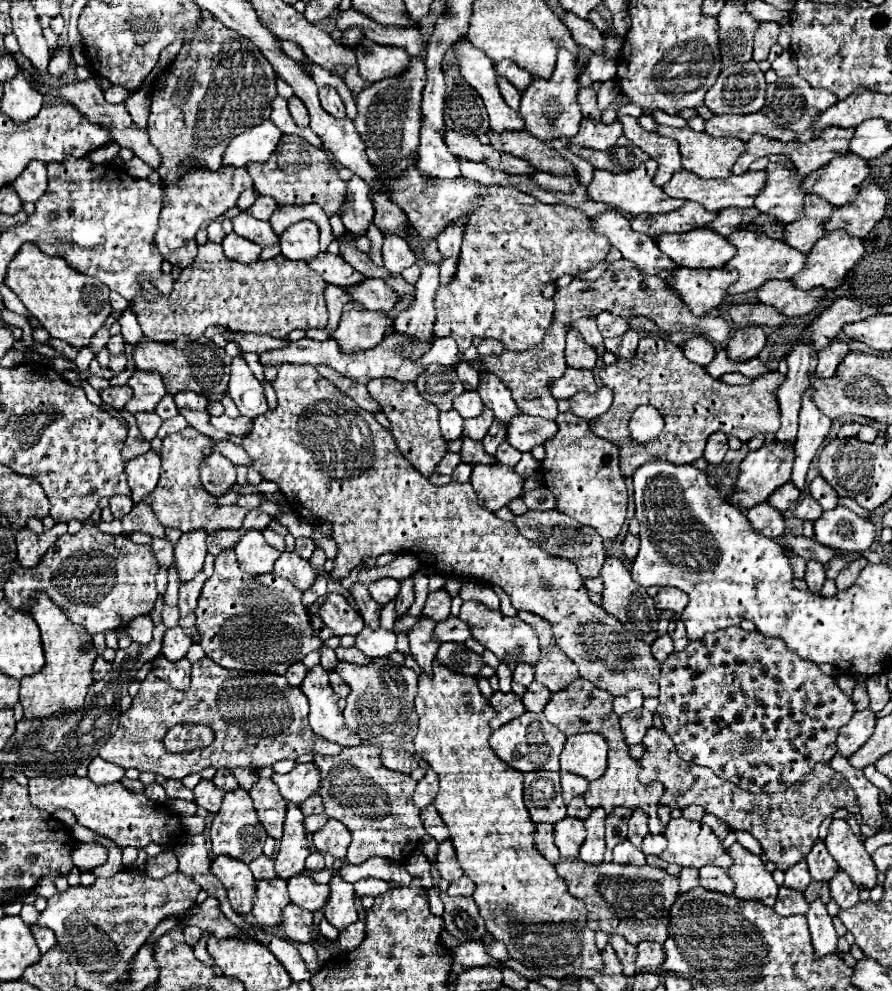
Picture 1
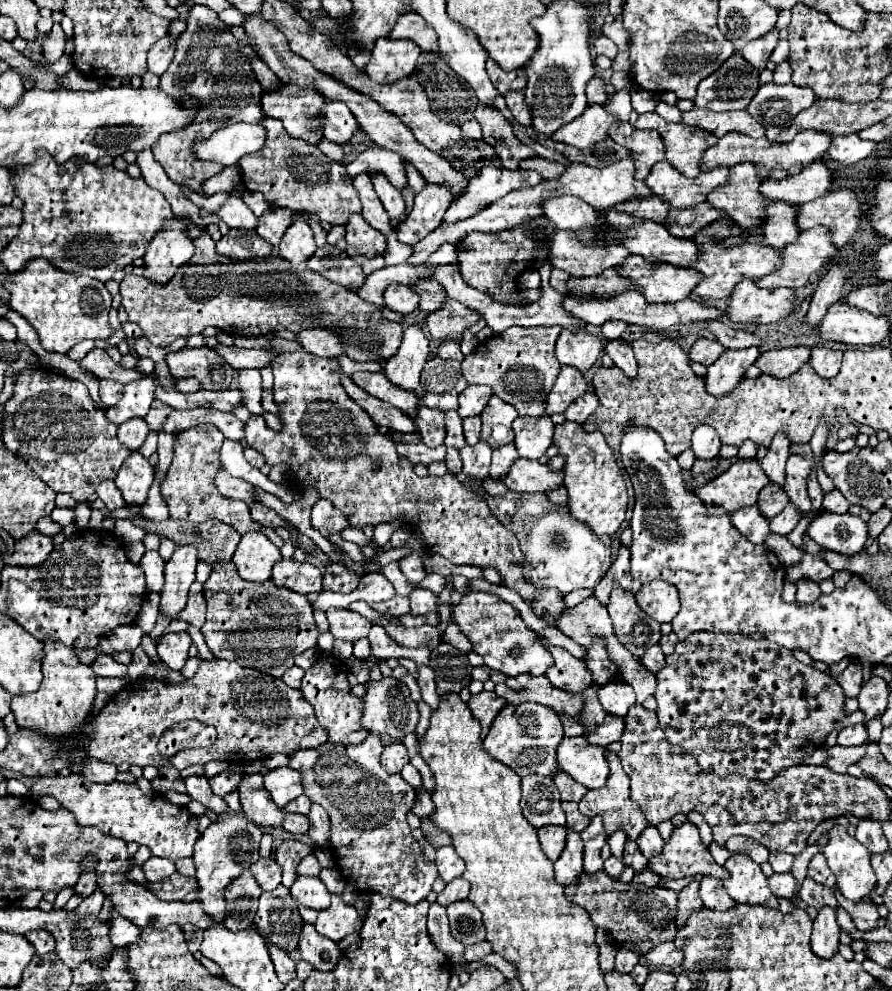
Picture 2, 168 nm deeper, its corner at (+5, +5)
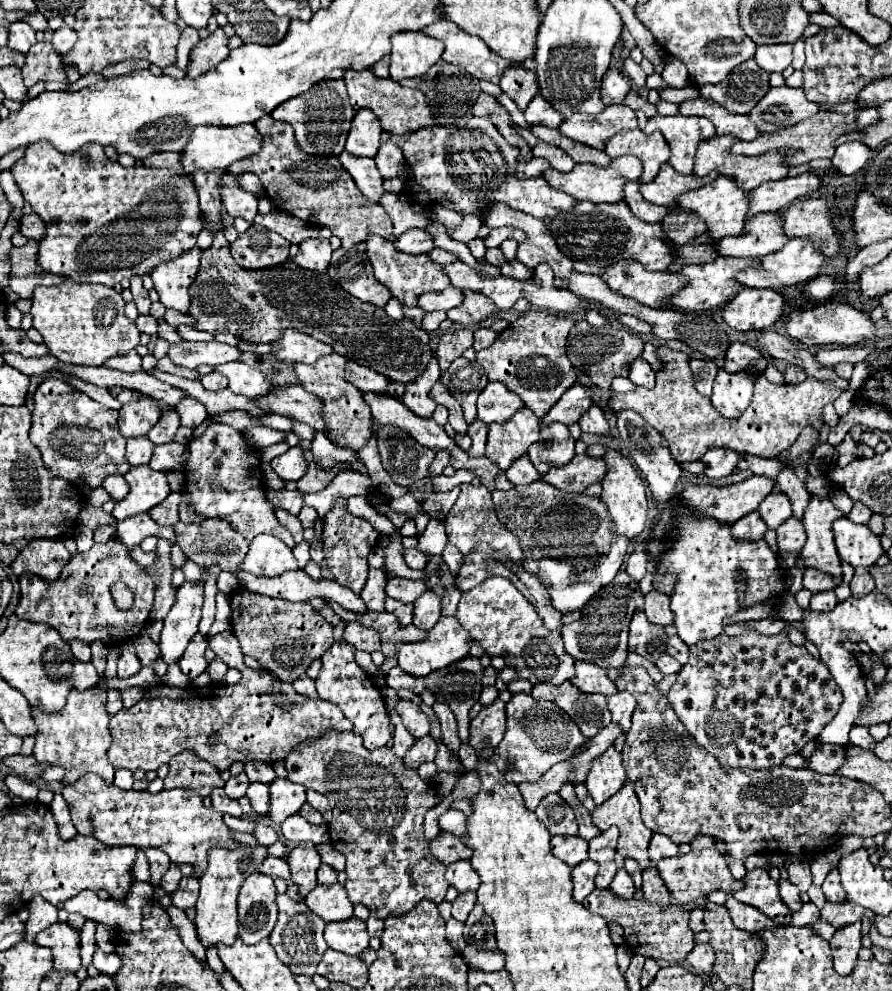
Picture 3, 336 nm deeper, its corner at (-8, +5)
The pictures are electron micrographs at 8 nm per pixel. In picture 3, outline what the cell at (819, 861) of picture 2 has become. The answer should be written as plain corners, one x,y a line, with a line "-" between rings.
836,867
830,869
830,873
826,875
826,879
824,879
824,883
822,883
822,891
824,891
826,899
828,899
828,901
834,901
834,903
846,899
844,887
842,887
842,883
840,883
840,873
838,873

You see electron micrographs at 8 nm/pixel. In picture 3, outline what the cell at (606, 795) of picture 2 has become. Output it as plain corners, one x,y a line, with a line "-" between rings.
626,781
618,793
614,793
604,805
596,807
592,821
602,831
616,825
620,829
616,851
622,857
636,859
642,869
650,867
648,843
652,831
648,831
648,827
642,823
640,805
632,781

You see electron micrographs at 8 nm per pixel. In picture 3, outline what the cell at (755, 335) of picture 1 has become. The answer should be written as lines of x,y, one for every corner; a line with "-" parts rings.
752,367
738,373
728,373
724,369
718,371
712,391
712,405
720,415
736,419
742,411
746,411
752,401
756,373
758,371
752,371

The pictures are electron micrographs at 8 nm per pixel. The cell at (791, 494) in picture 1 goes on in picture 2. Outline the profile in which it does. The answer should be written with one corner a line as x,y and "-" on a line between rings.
769,483
761,489
757,507
767,519
773,519
775,515
779,515
787,505
789,505
789,499
787,499
787,493
783,491
783,487

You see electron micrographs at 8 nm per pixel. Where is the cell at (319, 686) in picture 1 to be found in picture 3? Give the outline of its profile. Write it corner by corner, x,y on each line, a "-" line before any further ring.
344,641
334,643
322,657
322,669
316,679
316,691
320,699
326,699
334,705
338,705
346,719
352,721
352,733
360,735
364,739
364,745
368,749
384,747
390,739
390,719
384,707
382,693
374,681
372,675
368,675
362,667
354,661
354,647

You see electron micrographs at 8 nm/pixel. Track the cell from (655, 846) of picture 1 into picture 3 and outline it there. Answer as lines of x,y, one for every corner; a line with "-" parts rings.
654,833
654,837
650,839
650,859
658,863
660,859
672,857
672,855
678,855
678,845
668,835

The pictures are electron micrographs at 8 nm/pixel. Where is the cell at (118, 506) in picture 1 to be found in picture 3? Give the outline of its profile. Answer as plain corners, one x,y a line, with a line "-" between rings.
110,475
108,479
104,479
104,489
110,493
112,501
116,501
116,503
124,501
128,495
128,483
120,475

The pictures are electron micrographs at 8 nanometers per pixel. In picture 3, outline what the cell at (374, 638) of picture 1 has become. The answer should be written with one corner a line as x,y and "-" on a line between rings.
442,617
436,627
428,631
428,639
420,643
404,643
398,651
398,665
410,673
410,675
428,675
430,671
442,669
450,663
456,663
458,659
468,655
470,649
470,635
460,627
460,623
454,617

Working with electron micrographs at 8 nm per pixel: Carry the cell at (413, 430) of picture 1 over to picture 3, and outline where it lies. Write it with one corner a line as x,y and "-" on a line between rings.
348,361
346,379
354,387
358,387
360,391
374,391
374,393
386,393
388,385
390,385
390,381
384,375
380,375
380,373
372,371
372,369
364,367
364,365
358,365
354,361

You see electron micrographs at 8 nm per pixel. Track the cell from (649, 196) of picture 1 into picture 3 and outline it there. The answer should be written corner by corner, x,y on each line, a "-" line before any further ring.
616,157
608,167
594,167
592,163
576,163
570,173
558,173
556,169
548,169
544,179
558,191
564,191
578,201
592,201
592,203
618,203
624,199
624,183
640,181
642,177
642,163
636,157

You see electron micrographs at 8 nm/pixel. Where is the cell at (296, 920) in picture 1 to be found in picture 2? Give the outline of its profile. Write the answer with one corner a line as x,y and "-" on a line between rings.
305,923
301,941
299,941
301,957
311,963
317,971
333,971
335,963
341,957
341,949
335,941
319,935
313,925

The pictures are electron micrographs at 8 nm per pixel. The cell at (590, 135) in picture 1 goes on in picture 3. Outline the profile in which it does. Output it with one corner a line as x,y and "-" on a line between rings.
610,105
596,119
580,119
580,117
564,119
560,125
560,133
588,147
604,149
606,141
612,135
616,135
616,131
637,127
636,115
630,107

